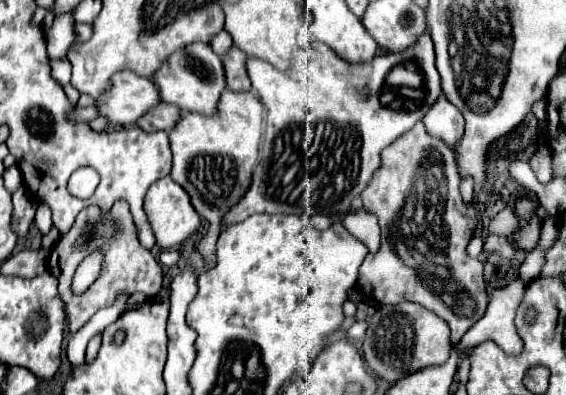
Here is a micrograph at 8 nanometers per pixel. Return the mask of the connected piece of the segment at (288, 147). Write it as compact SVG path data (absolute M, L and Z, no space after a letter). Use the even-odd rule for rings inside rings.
M428 29L418 37L414 45L400 53L384 53L376 55L370 63L352 65L342 61L330 47L310 41L306 49L302 49L290 63L290 69L278 71L274 65L258 59L246 59L248 77L252 81L252 89L268 109L264 141L260 147L258 163L254 167L254 177L244 193L244 197L222 217L220 229L226 229L234 223L244 221L254 213L294 213L294 215L316 215L324 213L328 217L340 217L350 211L350 203L362 189L368 185L372 173L380 165L380 151L396 141L402 133L412 129L430 107L444 95L440 87L440 75L434 65L434 45ZM396 67L410 67L410 73L420 79L420 85L390 85L388 73Z

